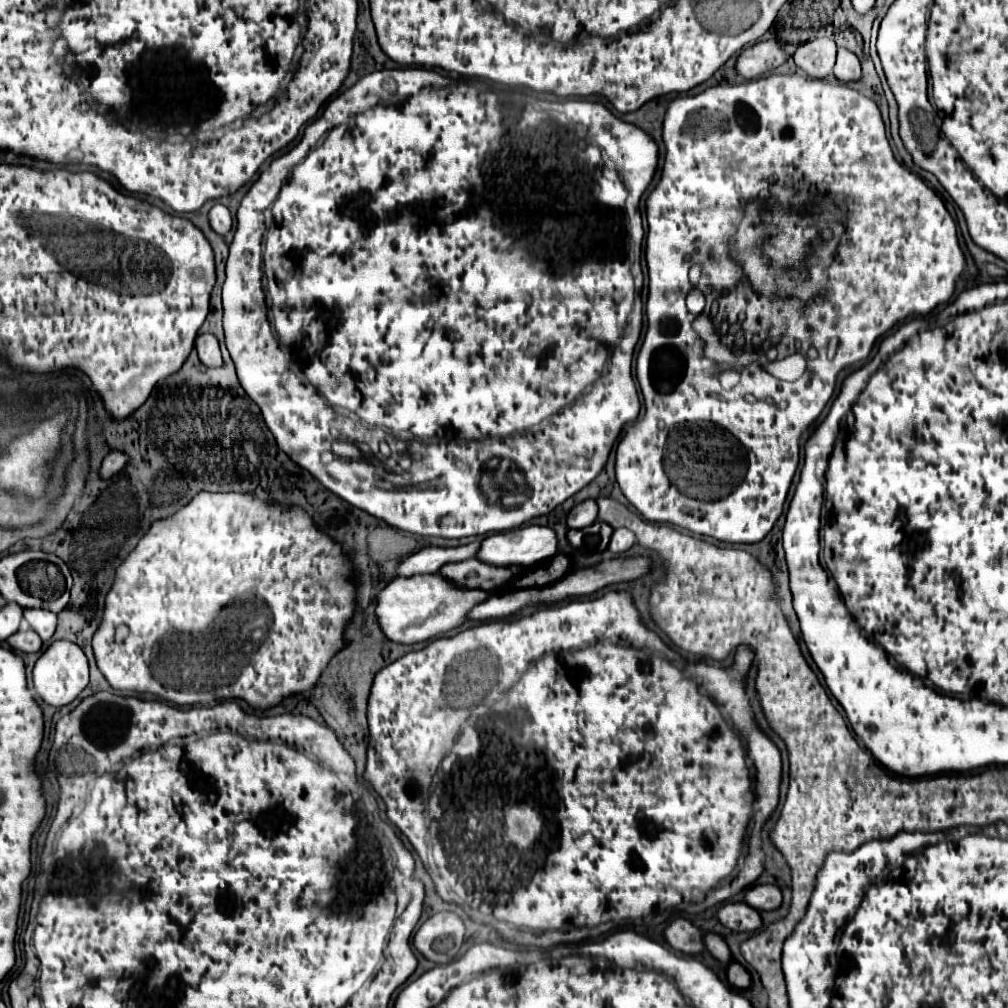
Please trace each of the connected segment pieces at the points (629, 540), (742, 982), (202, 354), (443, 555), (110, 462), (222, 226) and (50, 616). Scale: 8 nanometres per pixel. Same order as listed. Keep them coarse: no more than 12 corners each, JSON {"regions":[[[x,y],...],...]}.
{"regions":[[[621,527],[613,531],[609,549],[625,553],[635,543],[635,533]],[[733,961],[727,969],[735,989],[749,989],[751,975]],[[199,335],[195,347],[207,367],[221,365],[219,341],[215,335]],[[479,541],[461,547],[425,547],[403,559],[397,573],[437,573],[471,559]],[[111,451],[101,463],[99,477],[113,477],[125,467],[127,455]],[[213,205],[209,223],[217,233],[231,229],[231,213],[225,205]],[[23,609],[23,617],[43,641],[51,639],[57,615],[47,609]]]}

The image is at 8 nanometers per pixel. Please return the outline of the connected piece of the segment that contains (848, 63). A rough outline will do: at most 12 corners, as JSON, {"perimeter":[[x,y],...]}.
{"perimeter":[[837,51],[833,75],[843,83],[861,79],[857,55]]}

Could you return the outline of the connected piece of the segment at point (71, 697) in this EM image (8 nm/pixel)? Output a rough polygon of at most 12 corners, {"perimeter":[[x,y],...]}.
{"perimeter":[[53,641],[33,667],[37,695],[69,705],[89,683],[87,657]]}

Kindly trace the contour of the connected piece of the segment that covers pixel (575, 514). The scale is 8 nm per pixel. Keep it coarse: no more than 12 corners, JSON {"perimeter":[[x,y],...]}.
{"perimeter":[[595,499],[575,505],[567,517],[571,529],[587,527],[597,519]]}

